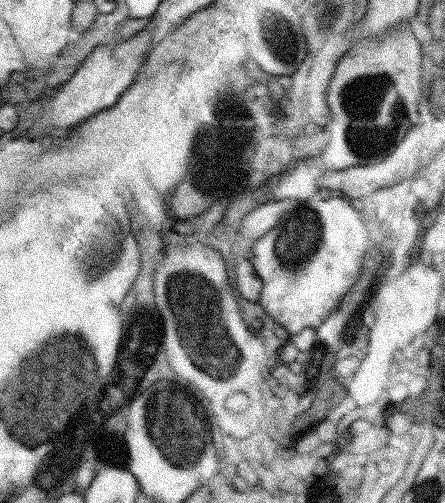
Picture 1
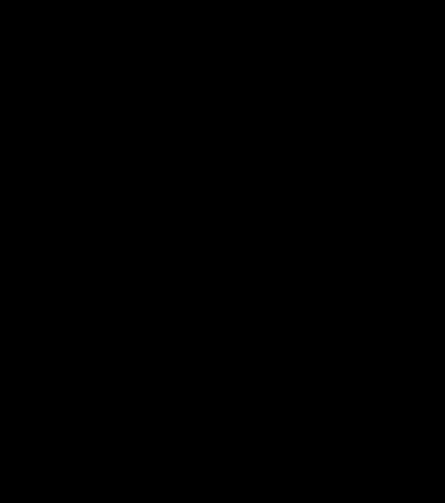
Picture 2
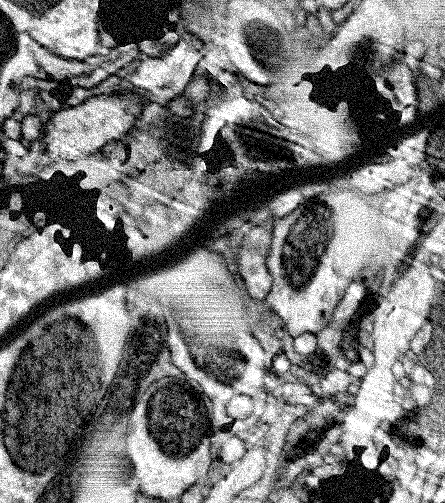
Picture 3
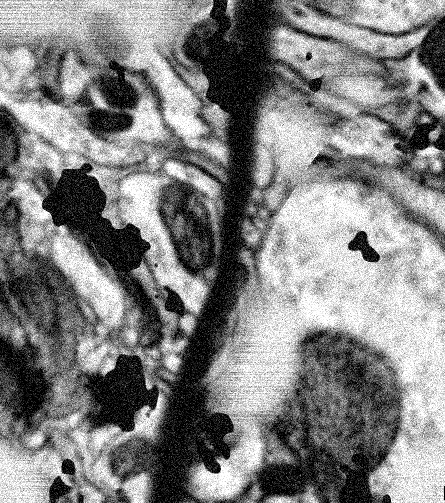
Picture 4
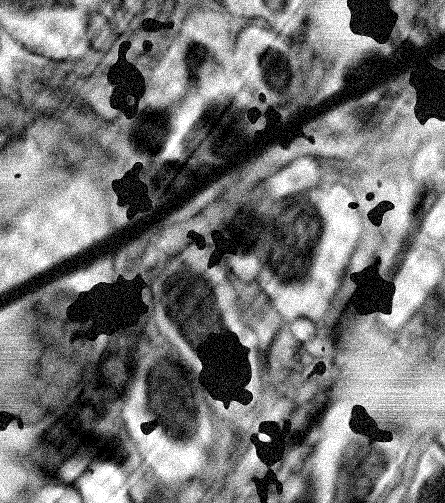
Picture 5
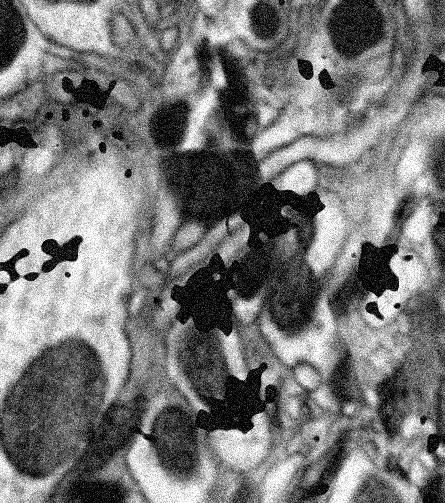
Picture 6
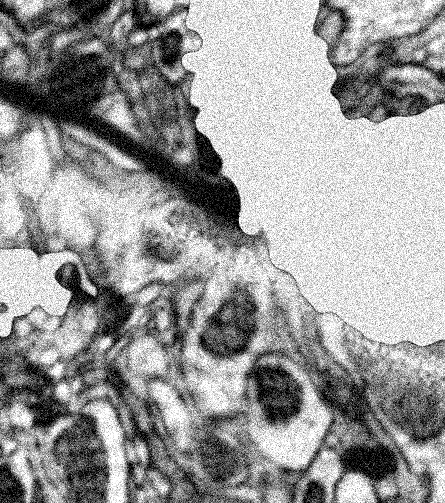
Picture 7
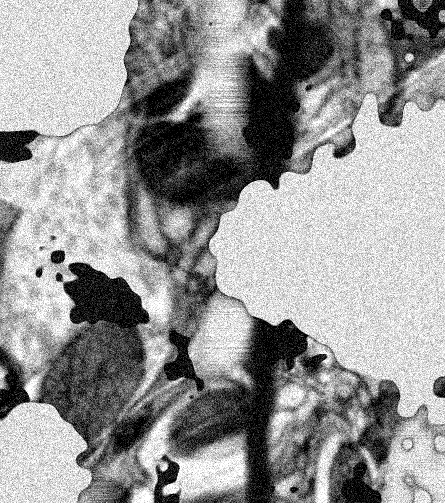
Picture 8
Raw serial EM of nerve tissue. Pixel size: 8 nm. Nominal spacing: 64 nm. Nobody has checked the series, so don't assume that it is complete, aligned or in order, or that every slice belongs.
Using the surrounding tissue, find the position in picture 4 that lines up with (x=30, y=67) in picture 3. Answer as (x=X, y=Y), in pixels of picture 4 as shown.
(x=405, y=77)

